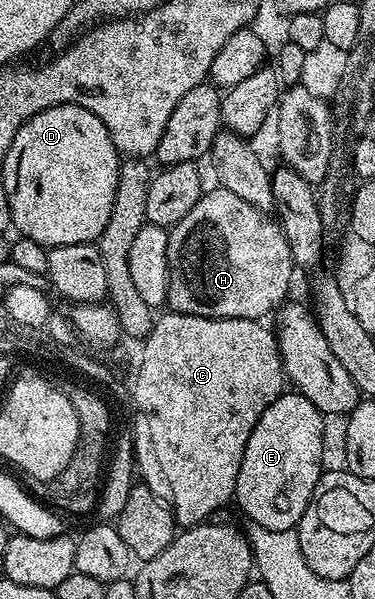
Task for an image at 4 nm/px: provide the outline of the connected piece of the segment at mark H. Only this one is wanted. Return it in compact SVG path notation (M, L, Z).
M221 186L207 191L180 218L180 222L169 229L168 238L168 294L166 304L169 311L180 314L196 314L204 318L244 318L262 320L280 308L290 292L296 265L290 253L290 244L282 233L281 223L270 221L267 213L256 206L236 198L232 190Z

